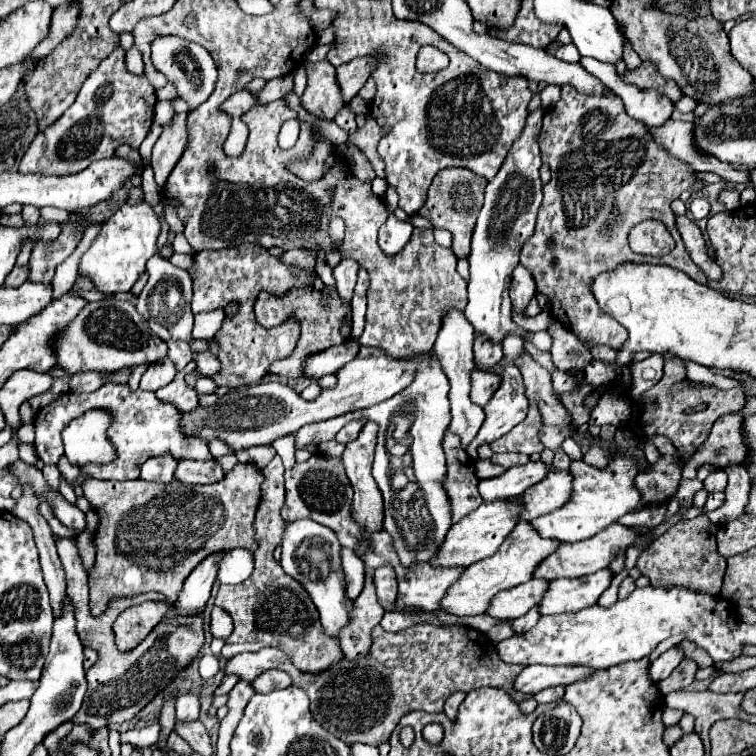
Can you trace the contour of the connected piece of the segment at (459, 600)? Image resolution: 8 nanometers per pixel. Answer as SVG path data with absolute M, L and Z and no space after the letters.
M521 520L513 532L505 538L503 546L499 546L499 550L491 556L491 558L483 558L479 562L475 562L475 566L465 568L465 572L459 576L459 580L455 584L451 584L451 588L447 590L447 594L443 596L441 610L445 610L447 614L453 616L477 616L483 614L491 602L491 598L507 588L519 586L527 580L531 580L533 570L539 566L541 560L545 560L549 554L553 554L559 548L561 542L557 540L545 540L541 538L527 520Z

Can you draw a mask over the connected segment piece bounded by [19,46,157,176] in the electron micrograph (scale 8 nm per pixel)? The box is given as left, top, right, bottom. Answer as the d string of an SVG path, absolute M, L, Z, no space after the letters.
M119 46L117 50L113 50L85 80L77 100L73 102L73 106L55 122L51 124L47 130L39 132L37 138L31 142L29 150L25 152L21 164L19 164L19 172L37 172L37 174L77 174L79 170L85 170L91 162L99 160L99 158L111 158L115 148L121 144L129 144L139 148L139 144L145 140L149 128L151 128L151 120L153 120L153 106L155 106L157 98L155 98L155 88L149 84L149 80L145 76L135 76L125 68L125 50Z

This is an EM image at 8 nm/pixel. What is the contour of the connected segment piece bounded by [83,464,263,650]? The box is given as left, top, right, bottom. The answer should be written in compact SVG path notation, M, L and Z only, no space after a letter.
M237 464L227 472L227 478L209 486L193 486L179 480L155 484L145 480L111 482L93 478L83 484L85 498L101 522L95 532L95 566L89 572L91 616L101 616L113 596L127 594L127 576L135 576L133 588L129 578L131 594L157 590L167 596L165 602L146 601L119 615L113 624L115 646L119 650L135 648L159 624L173 606L189 572L209 554L235 546L255 552L253 518L261 498L261 482L263 474L253 464Z

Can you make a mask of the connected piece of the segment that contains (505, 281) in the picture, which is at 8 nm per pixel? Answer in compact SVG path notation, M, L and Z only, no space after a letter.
M541 106L529 112L521 138L513 142L501 170L485 188L485 204L477 218L477 226L473 232L473 242L471 242L471 254L469 254L471 282L469 282L469 304L465 308L465 316L479 334L483 334L485 338L493 342L501 342L507 332L515 332L522 338L530 340L539 350L549 351L552 346L552 337L548 332L521 330L519 326L511 322L509 296L511 272L519 262L519 252L521 252L523 242L533 234L537 210L543 198L541 180L539 180L541 156L539 156L539 144L537 144L537 134L541 130L543 114L545 110Z

